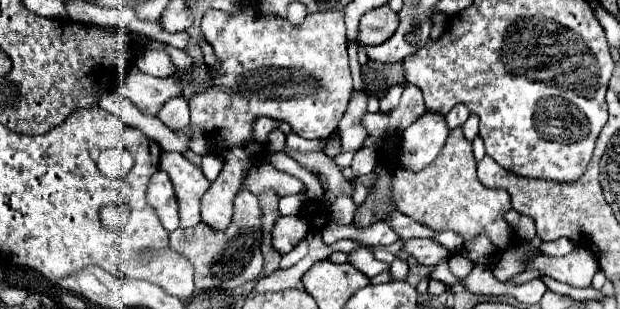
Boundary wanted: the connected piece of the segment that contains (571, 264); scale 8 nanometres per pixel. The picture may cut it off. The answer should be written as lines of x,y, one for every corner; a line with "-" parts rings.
573,249
563,257
547,257
543,253
527,257
527,269
537,269
571,287
589,287
593,273
599,269
595,257
587,249

